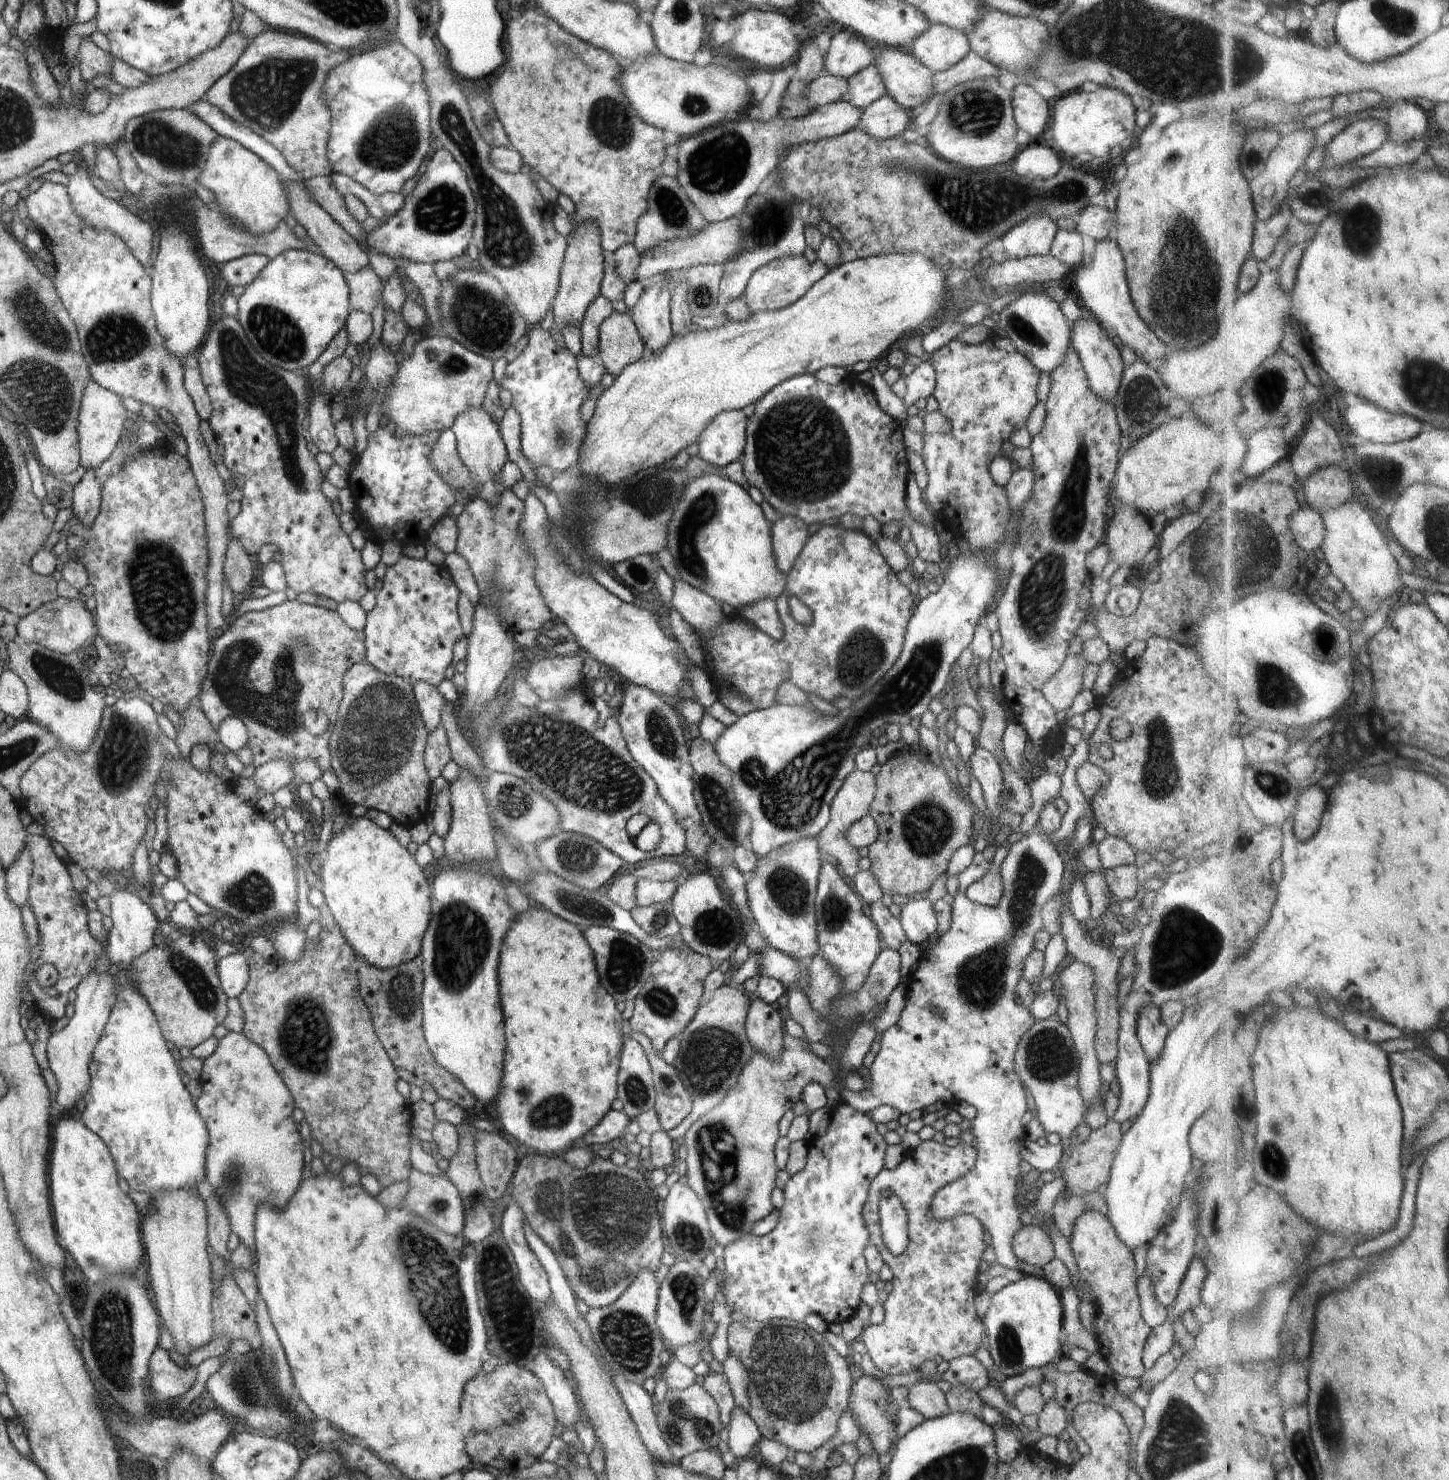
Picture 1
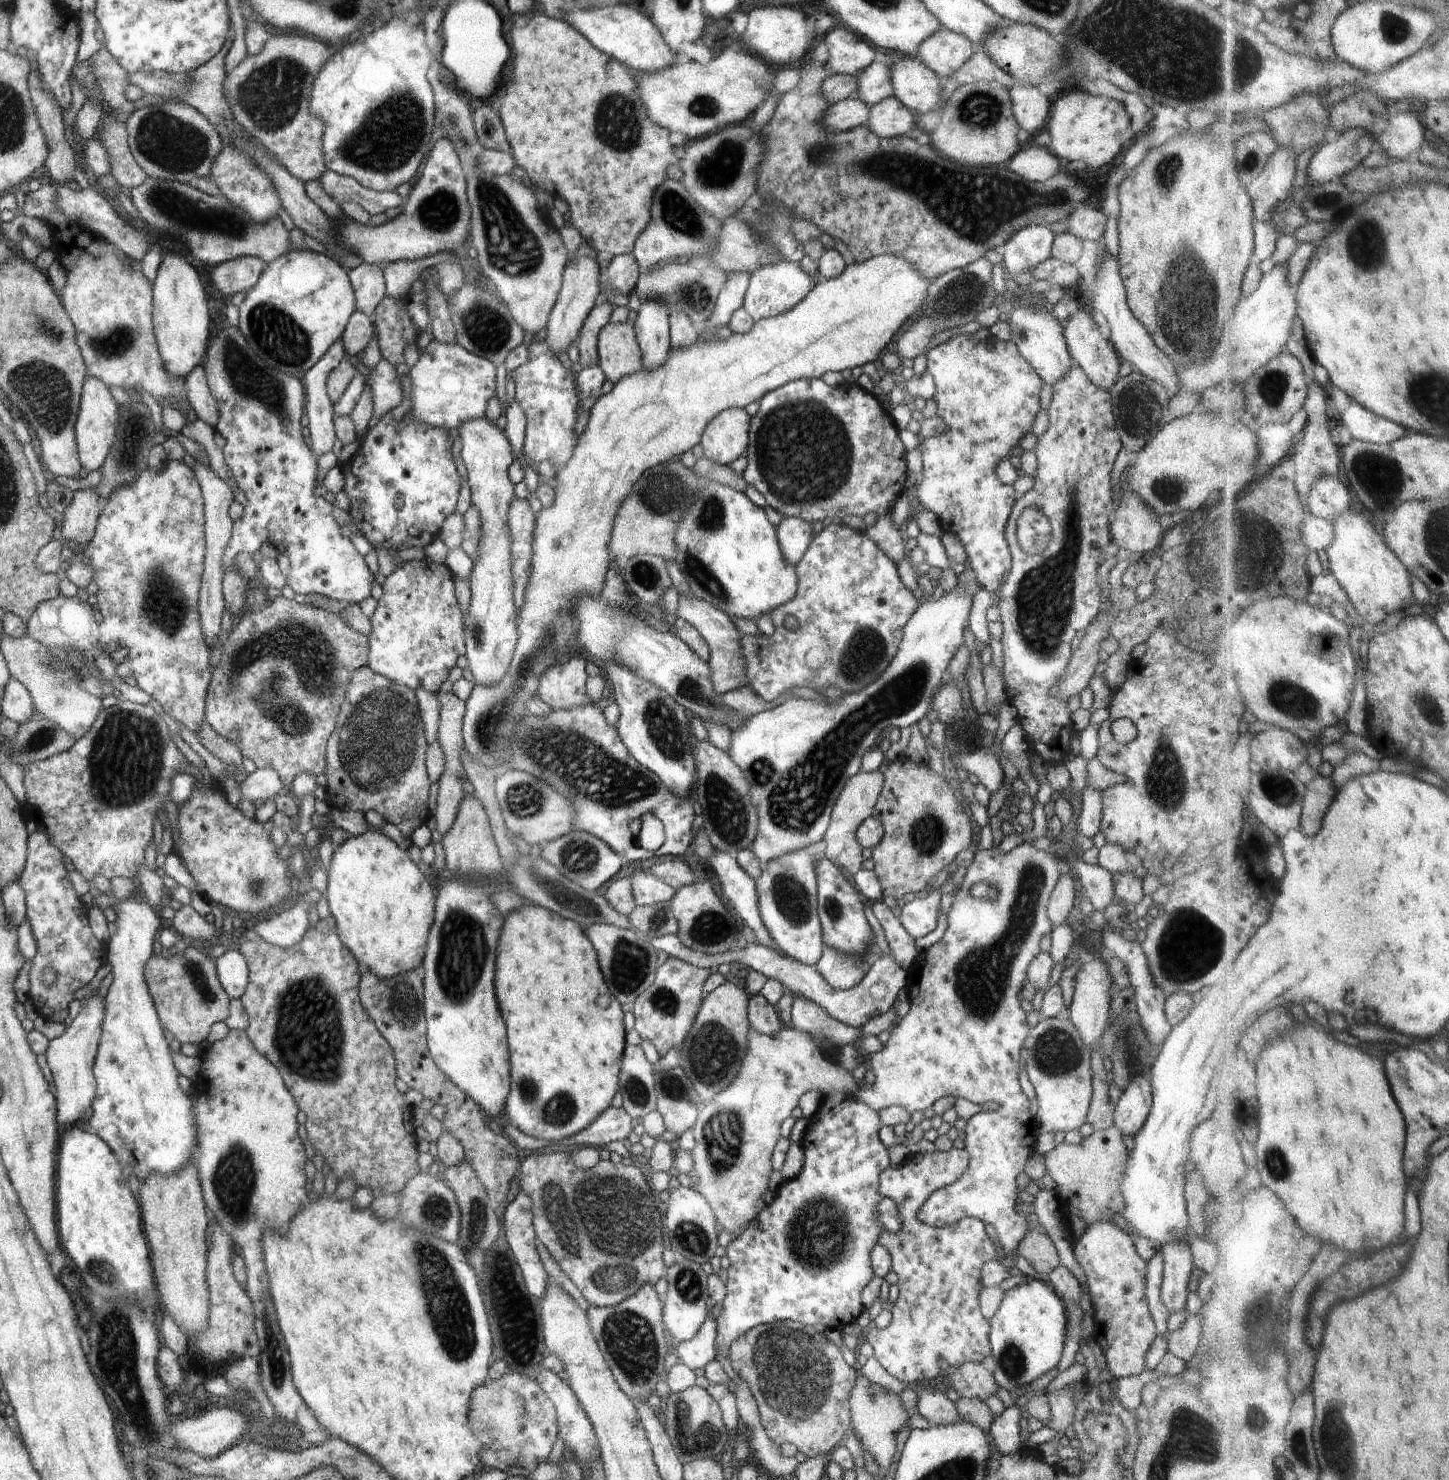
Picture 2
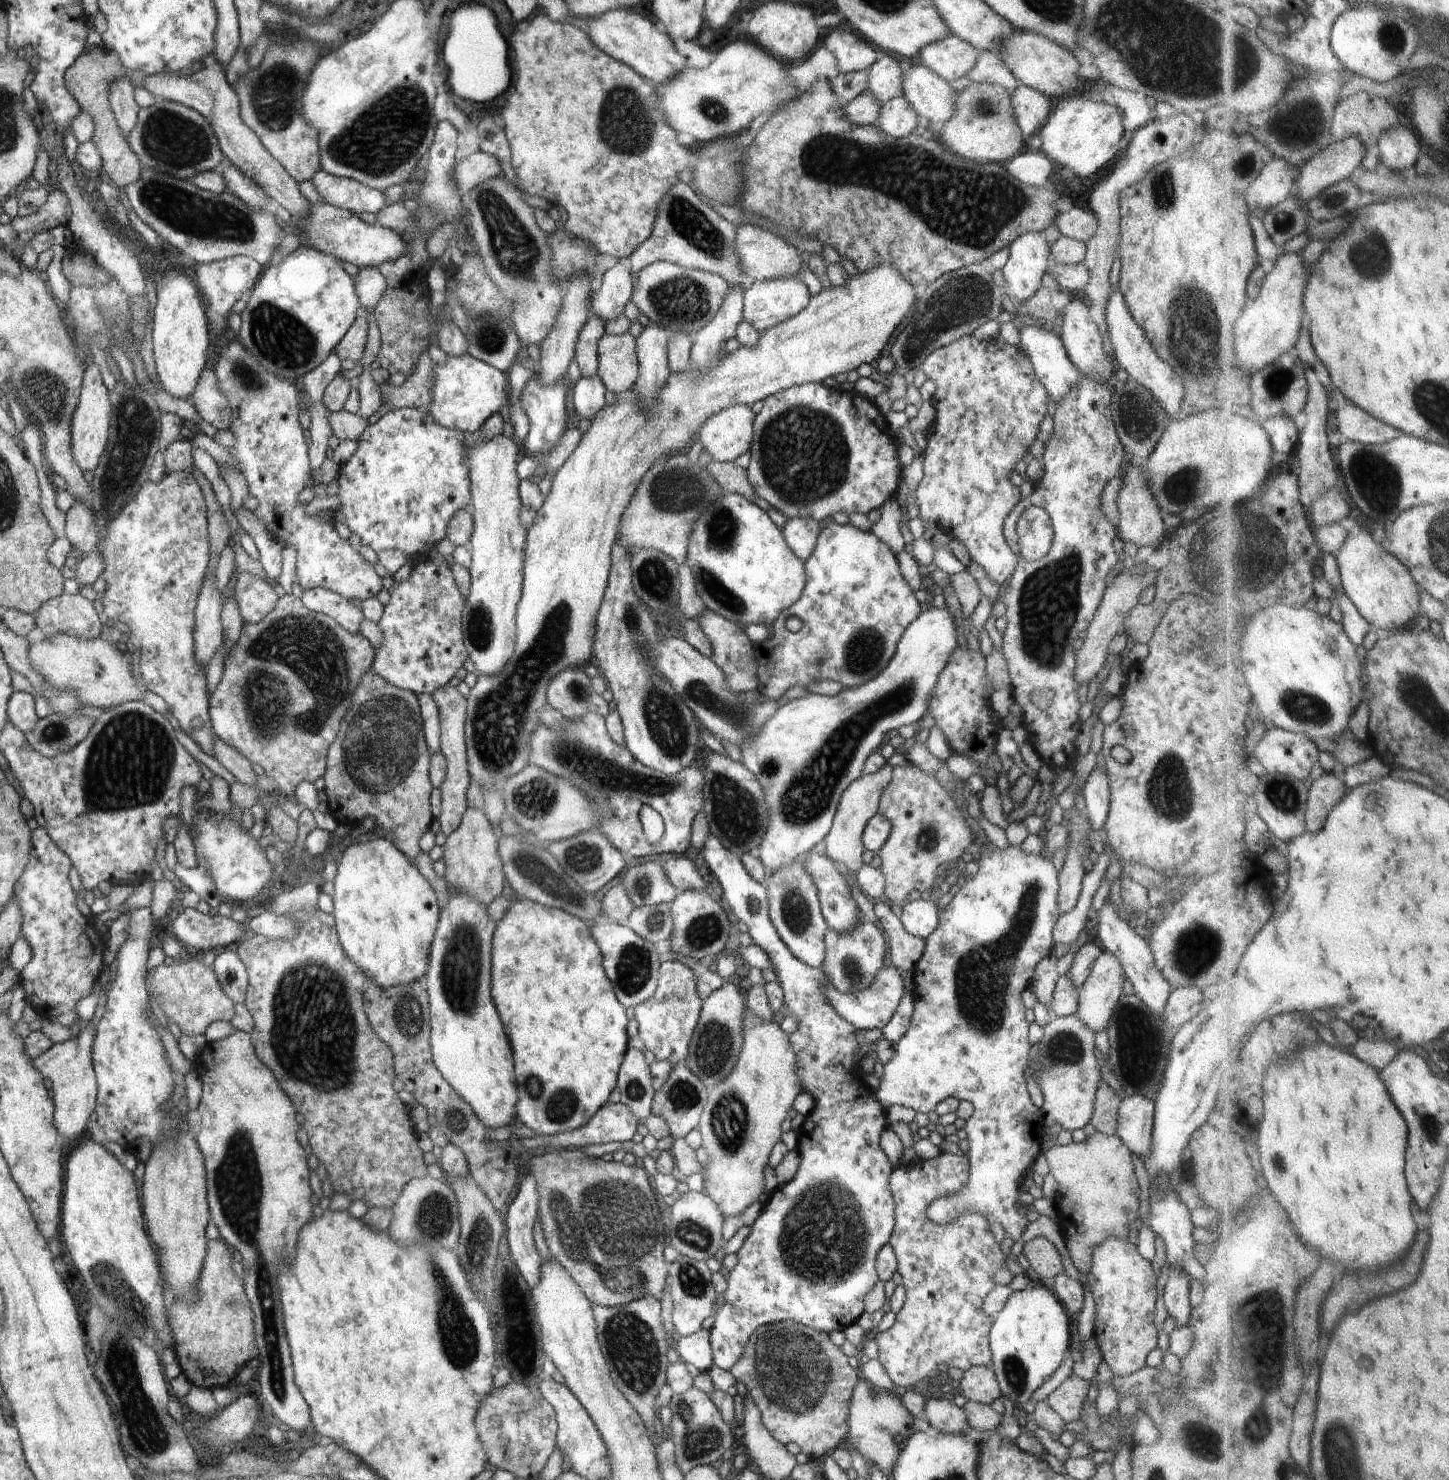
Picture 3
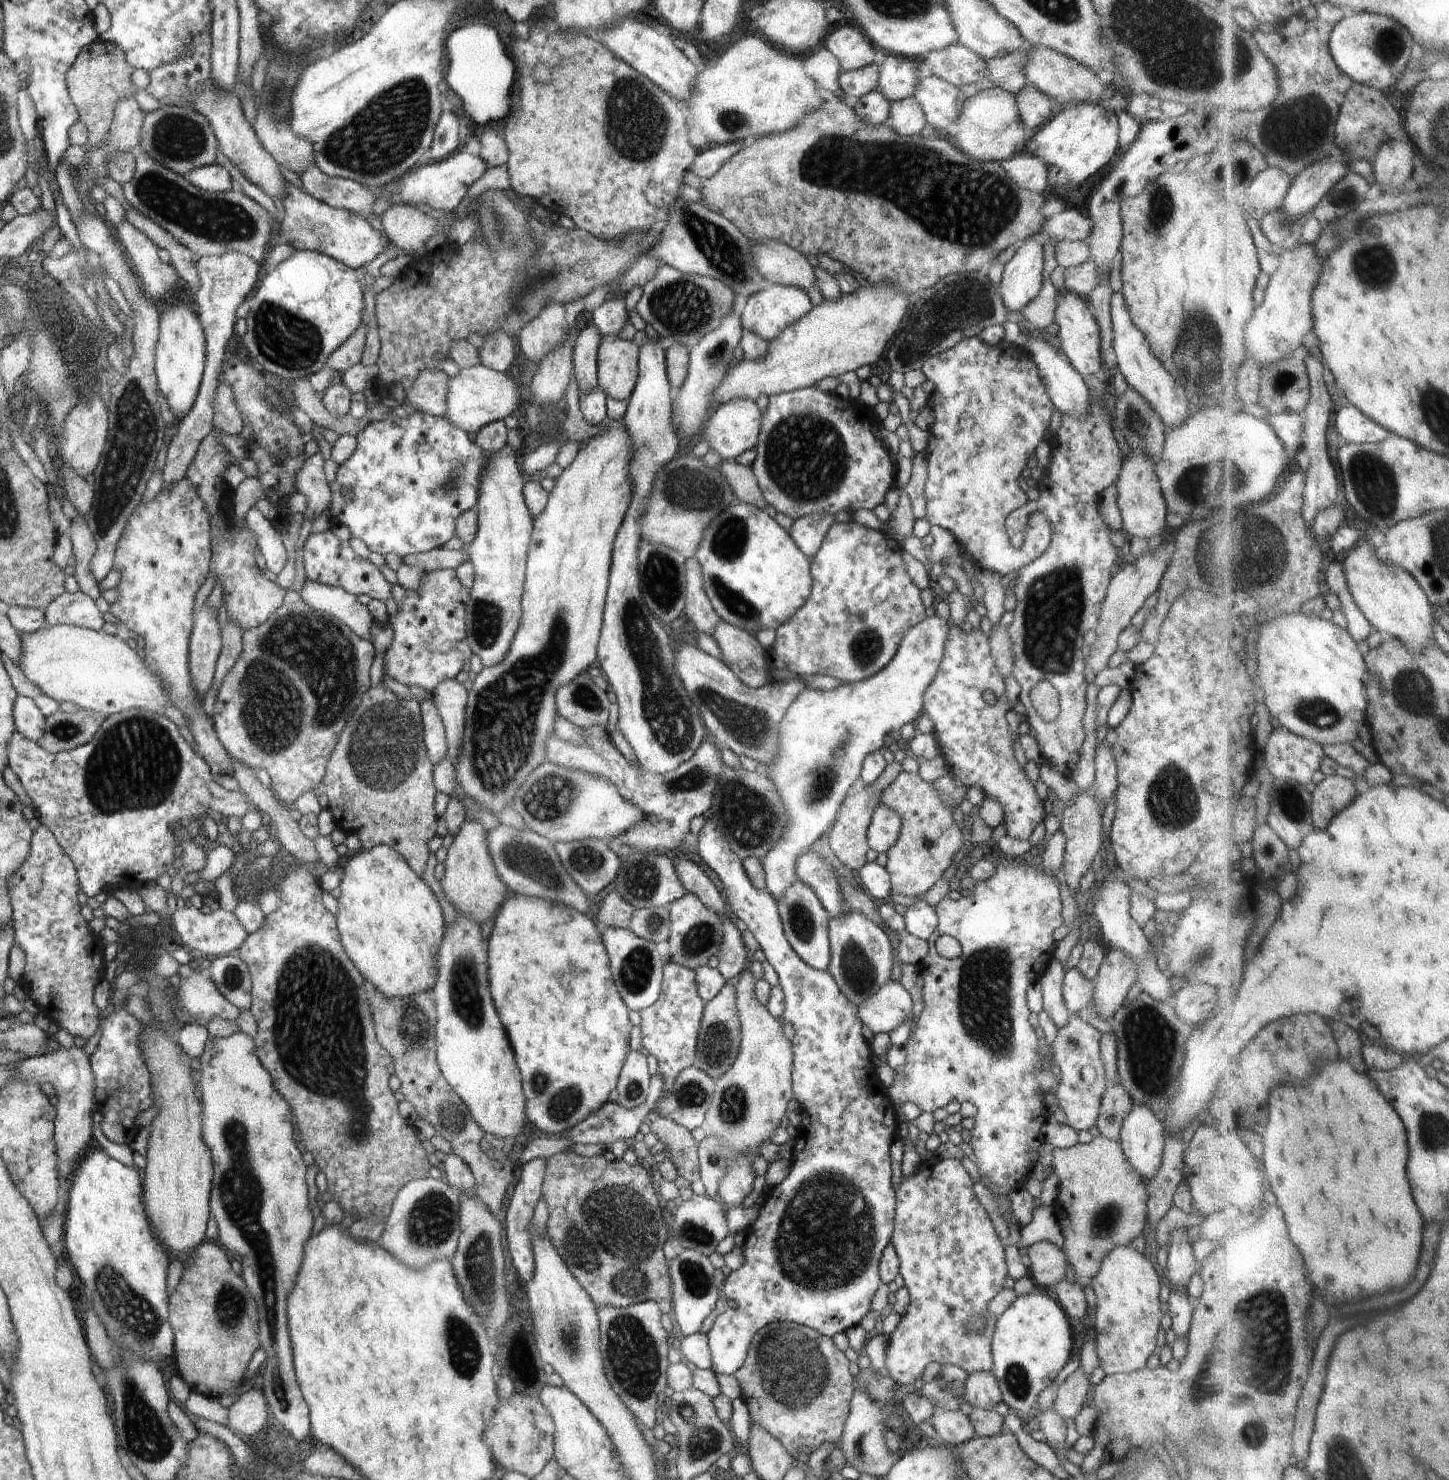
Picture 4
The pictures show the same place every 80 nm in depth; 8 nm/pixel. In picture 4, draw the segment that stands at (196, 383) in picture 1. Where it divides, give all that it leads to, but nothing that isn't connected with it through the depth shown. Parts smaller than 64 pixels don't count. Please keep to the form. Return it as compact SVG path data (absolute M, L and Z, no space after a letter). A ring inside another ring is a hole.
M218 383L213 406L213 426L232 436L240 434L244 426L241 412L235 403L233 388L228 383Z

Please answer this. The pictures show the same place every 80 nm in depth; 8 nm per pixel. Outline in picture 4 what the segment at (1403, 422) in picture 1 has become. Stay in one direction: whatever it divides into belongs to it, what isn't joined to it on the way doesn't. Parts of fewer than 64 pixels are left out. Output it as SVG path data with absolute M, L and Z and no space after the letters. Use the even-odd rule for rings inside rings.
M1354 404L1337 410L1337 426L1343 442L1348 443L1383 443L1390 436L1382 424L1368 418Z

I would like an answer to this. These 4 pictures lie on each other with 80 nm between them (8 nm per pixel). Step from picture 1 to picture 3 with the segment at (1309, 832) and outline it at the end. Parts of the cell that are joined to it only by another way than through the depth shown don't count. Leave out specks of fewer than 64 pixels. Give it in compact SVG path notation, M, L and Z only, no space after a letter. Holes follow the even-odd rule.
M1326 773L1310 784L1309 809L1307 825L1309 830L1316 833L1327 826L1331 812L1343 802L1350 788L1344 779L1334 773Z

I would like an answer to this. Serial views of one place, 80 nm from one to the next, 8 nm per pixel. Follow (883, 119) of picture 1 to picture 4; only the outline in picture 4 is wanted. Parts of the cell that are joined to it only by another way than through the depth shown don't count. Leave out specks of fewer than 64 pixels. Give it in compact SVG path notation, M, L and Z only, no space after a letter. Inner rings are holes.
M914 97L891 101L885 125L899 135L907 137L920 135L926 123L927 118Z

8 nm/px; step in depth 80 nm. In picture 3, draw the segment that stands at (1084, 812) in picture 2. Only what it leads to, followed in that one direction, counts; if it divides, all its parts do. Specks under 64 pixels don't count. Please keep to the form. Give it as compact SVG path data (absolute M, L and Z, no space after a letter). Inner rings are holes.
M1105 764L1100 767L1093 765L1092 772L1088 776L1082 796L1084 797L1086 807L1085 815L1088 817L1088 824L1092 827L1095 837L1103 827L1111 804L1111 786Z

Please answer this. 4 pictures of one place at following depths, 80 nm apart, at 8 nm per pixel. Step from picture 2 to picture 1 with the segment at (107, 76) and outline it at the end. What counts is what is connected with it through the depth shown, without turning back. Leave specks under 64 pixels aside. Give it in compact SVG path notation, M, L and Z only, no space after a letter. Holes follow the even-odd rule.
M89 37L82 38L78 50L78 68L84 81L94 80L96 76L110 76L112 60L95 46Z

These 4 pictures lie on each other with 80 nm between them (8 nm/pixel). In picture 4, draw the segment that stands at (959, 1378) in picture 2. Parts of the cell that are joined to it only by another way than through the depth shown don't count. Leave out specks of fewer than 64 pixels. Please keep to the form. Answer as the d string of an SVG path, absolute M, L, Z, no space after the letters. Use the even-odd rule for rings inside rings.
M980 1371L969 1374L965 1382L965 1400L970 1406L995 1411L1003 1402L1003 1396L993 1373Z

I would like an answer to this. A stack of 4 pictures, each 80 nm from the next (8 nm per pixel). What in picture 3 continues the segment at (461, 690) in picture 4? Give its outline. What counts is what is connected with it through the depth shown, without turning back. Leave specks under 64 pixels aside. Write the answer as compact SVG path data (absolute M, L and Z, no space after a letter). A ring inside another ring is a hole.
M444 685L432 694L440 716L441 753L447 760L447 775L442 783L441 814L438 818L440 830L446 836L452 834L459 826L464 813L467 811L466 791L471 784L471 776L467 769L467 752L465 743L465 716L467 713L467 699L454 686Z

